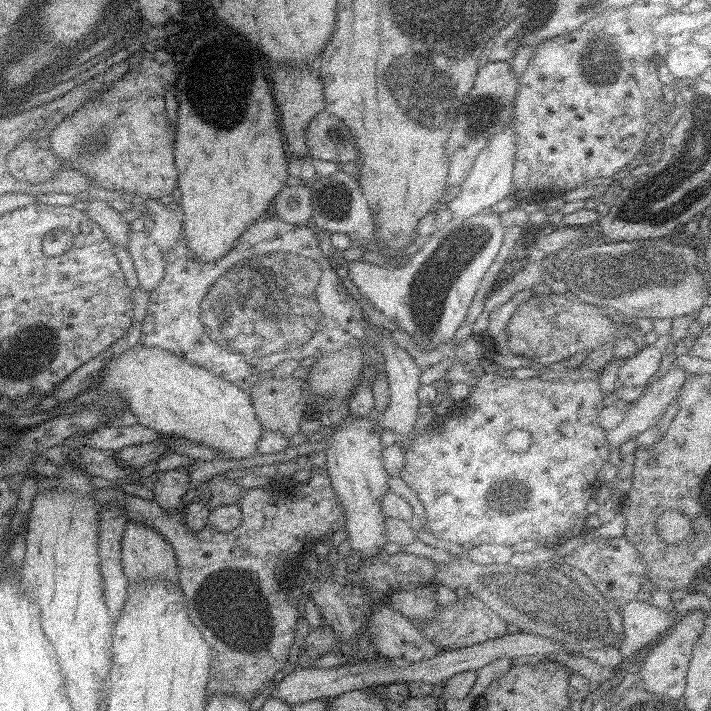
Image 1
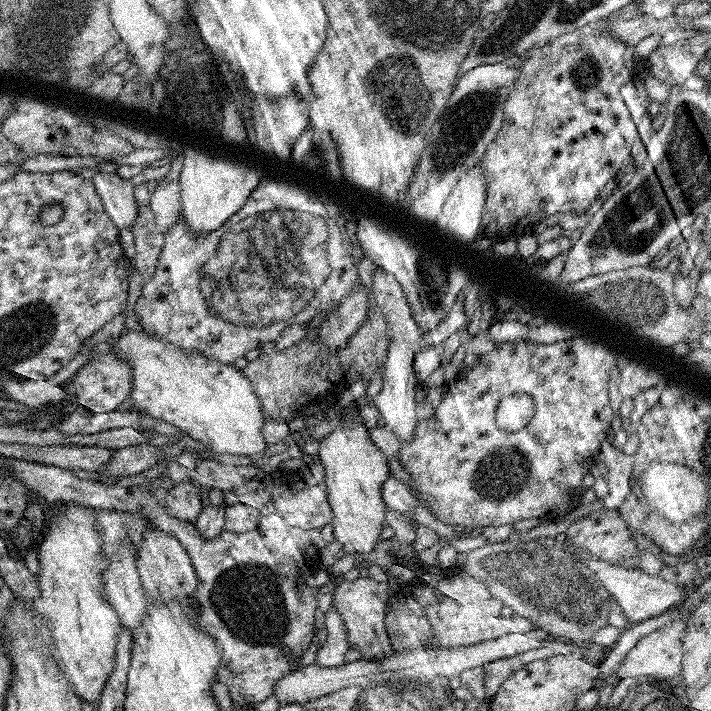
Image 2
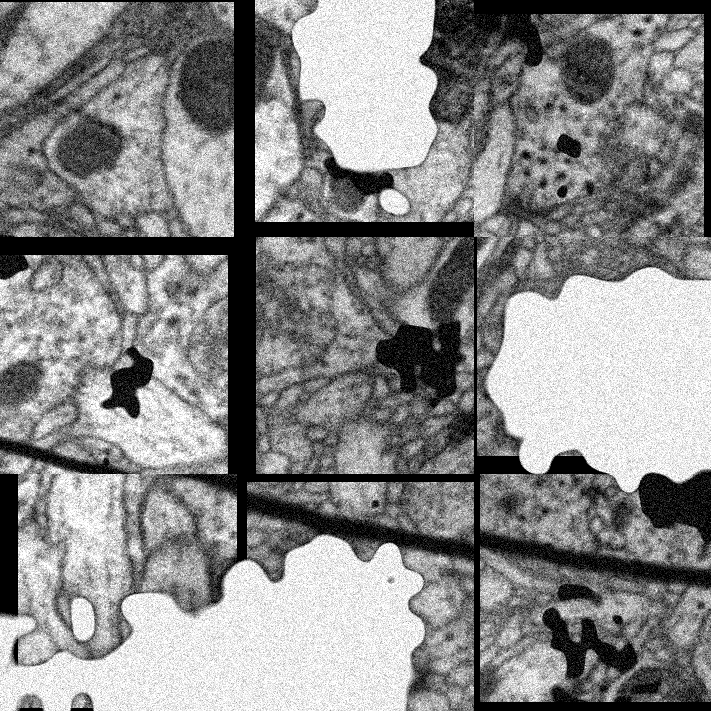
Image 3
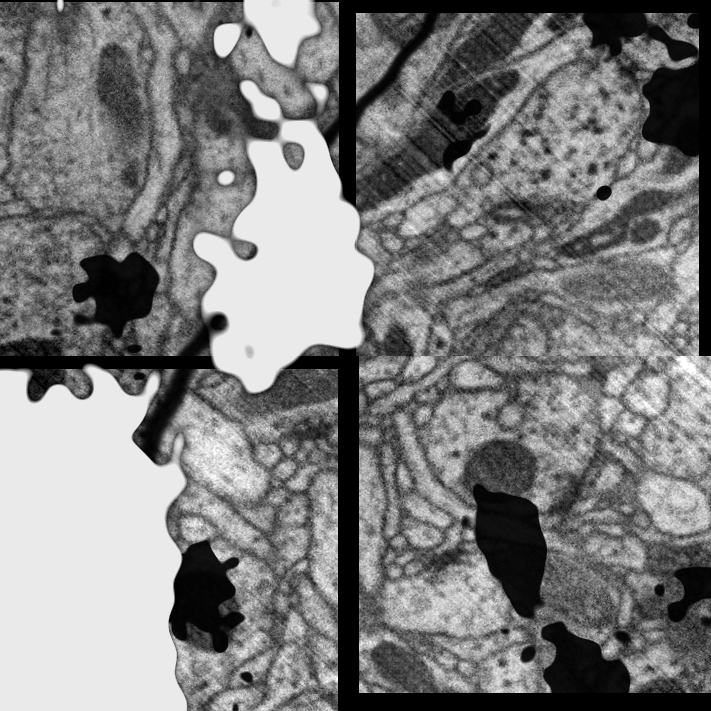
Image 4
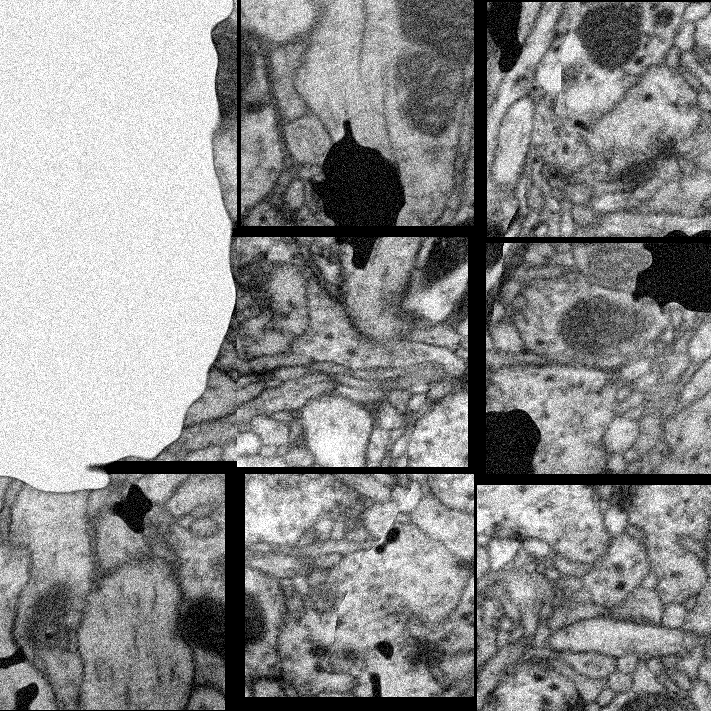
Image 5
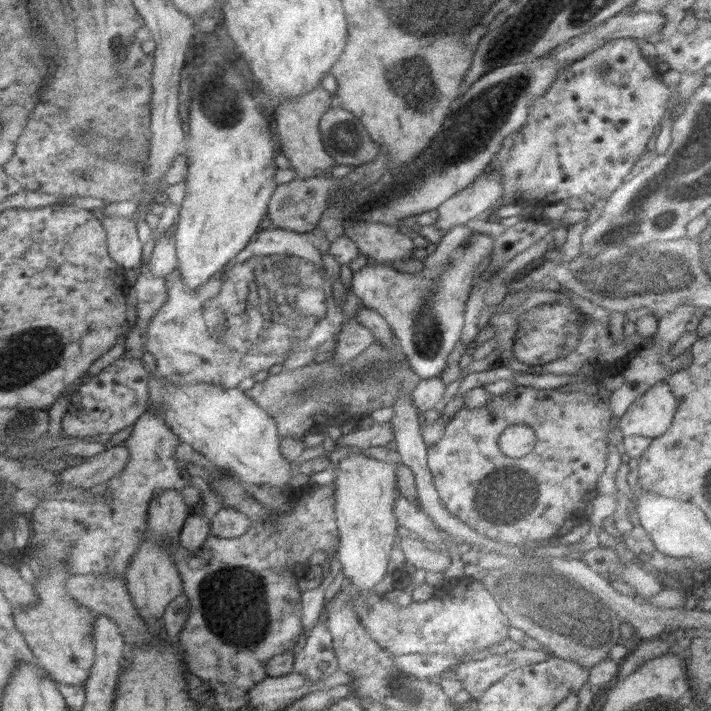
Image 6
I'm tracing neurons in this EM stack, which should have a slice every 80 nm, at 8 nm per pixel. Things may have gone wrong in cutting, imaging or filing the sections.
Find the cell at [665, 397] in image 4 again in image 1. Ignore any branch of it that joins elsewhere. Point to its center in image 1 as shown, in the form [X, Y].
[639, 417]

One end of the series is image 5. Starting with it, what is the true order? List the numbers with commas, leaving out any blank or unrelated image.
5, 3, 1, 2, 6, 4

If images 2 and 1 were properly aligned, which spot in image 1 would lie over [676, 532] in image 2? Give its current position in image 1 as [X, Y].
[678, 562]

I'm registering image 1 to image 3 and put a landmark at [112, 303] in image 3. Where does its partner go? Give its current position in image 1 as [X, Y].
[125, 271]

